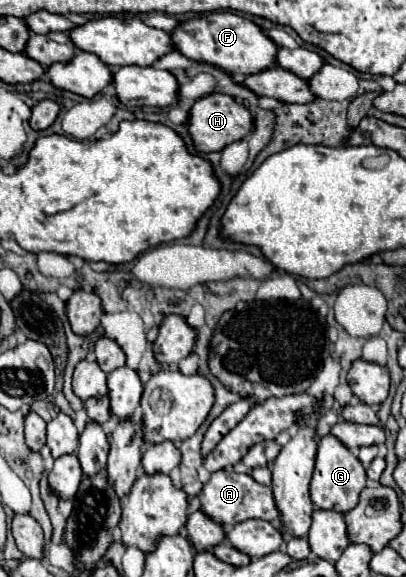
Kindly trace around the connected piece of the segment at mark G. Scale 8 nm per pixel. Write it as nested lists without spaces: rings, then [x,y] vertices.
[[[326,434],[320,440],[318,456],[316,456],[316,468],[312,476],[310,486],[310,498],[312,502],[322,510],[336,510],[336,512],[348,512],[356,506],[358,496],[362,488],[366,486],[367,476],[362,462],[332,434]]]

